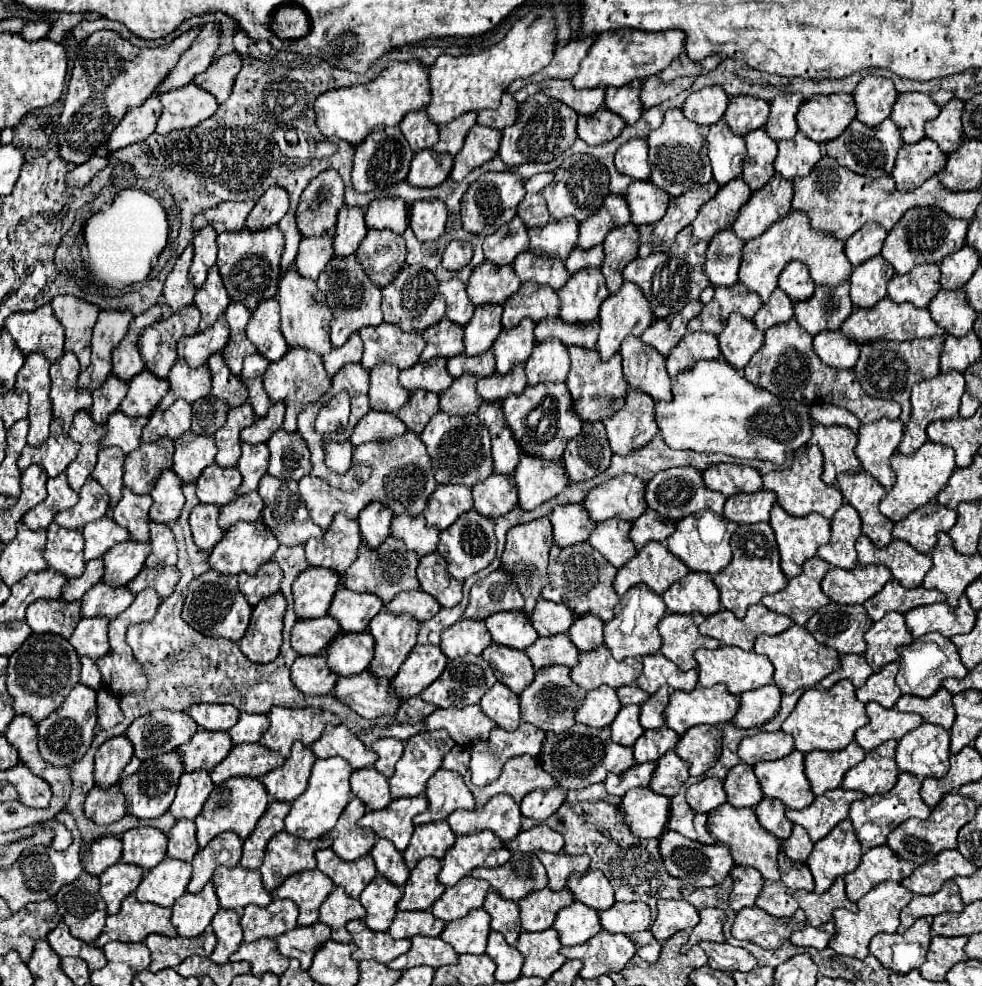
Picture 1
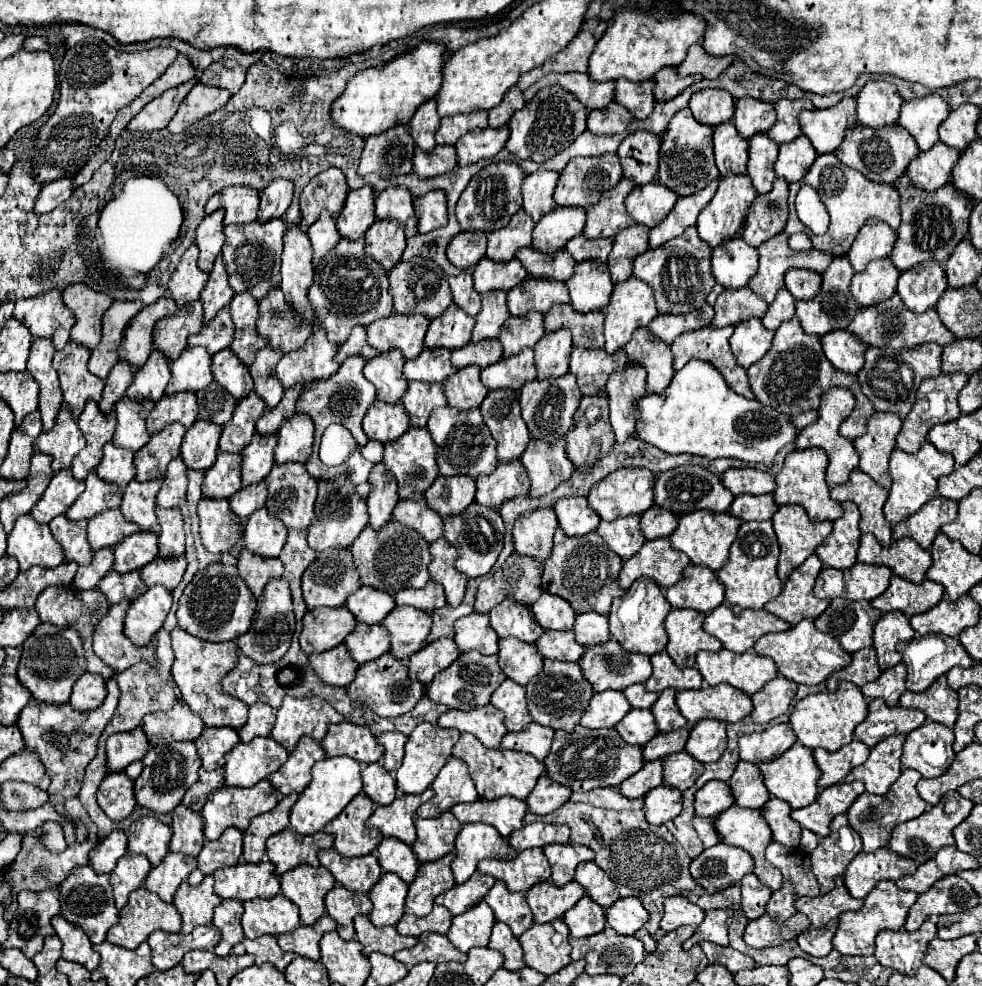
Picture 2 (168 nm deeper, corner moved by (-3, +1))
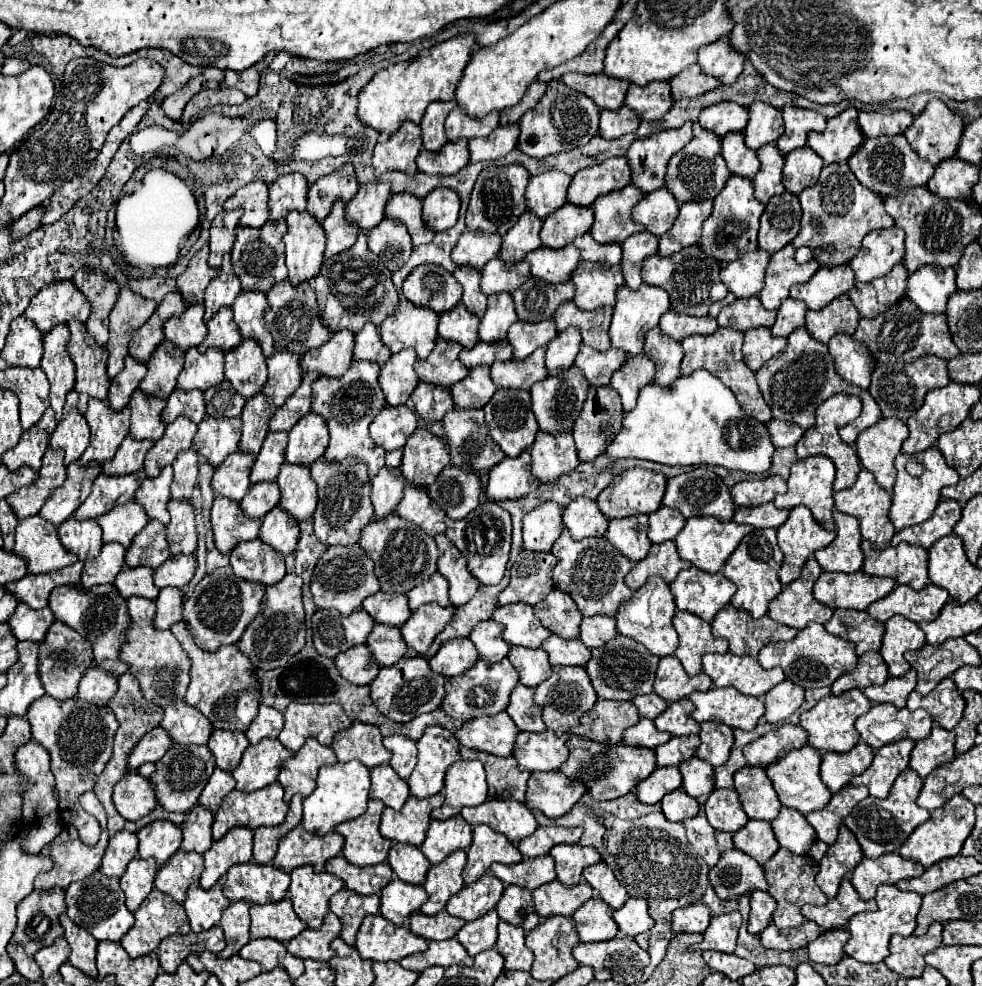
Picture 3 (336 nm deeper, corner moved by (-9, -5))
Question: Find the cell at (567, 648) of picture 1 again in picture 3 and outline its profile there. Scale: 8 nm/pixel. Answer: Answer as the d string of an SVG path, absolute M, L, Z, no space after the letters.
M552 634L542 648L550 654L550 664L552 666L564 666L564 664L574 664L574 666L586 666L590 660L590 650L578 640L564 640L556 634Z

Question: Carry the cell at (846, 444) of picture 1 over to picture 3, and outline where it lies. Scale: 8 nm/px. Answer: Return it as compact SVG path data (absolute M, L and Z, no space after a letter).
M834 394L830 396L828 400L824 400L818 408L816 408L816 422L812 428L808 428L804 432L804 436L800 438L800 442L796 444L796 454L798 458L806 458L806 456L814 456L814 454L822 454L822 456L828 456L834 466L836 466L836 480L834 480L834 490L844 490L844 488L850 488L860 472L860 462L858 462L858 456L854 452L852 446L848 446L840 436L838 436L838 426L844 426L848 422L852 422L854 418L858 418L860 414L860 408L862 408L862 402L860 398L854 398L854 396L848 396L848 394Z

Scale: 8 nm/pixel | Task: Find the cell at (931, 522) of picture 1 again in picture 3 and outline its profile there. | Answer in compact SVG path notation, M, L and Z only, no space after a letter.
M942 500L938 502L936 510L928 520L896 532L890 544L898 546L900 542L908 542L928 550L936 540L952 534L952 528L960 520L960 514L962 514L962 506L956 500Z

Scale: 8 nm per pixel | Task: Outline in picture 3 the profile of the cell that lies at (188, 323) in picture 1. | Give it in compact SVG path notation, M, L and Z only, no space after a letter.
M192 304L182 314L168 318L164 322L166 338L182 350L198 346L206 336L206 324L204 324L202 316L204 316L204 306Z

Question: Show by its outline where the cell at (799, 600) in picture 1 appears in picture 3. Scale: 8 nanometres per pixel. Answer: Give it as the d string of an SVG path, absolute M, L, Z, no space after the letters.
M814 556L806 560L800 576L788 584L768 606L768 616L780 624L792 628L804 628L808 622L826 624L832 618L832 608L820 604L812 596L814 582L822 574L820 564Z

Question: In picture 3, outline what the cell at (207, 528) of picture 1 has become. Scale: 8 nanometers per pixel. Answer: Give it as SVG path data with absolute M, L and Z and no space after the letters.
M216 496L212 504L212 530L214 530L214 542L222 554L230 554L236 544L244 540L258 538L262 520L244 518L244 512L240 510L238 502L232 502L230 498Z

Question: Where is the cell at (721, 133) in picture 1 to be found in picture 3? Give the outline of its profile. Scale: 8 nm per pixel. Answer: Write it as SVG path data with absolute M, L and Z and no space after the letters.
M732 132L722 138L722 156L726 160L728 170L736 176L744 176L752 180L756 176L756 170L760 170L756 152L746 148L740 132Z

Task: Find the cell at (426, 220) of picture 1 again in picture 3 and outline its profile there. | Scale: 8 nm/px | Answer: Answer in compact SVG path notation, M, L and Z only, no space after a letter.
M436 188L424 198L424 224L434 230L442 232L456 224L460 210L460 196L452 188Z

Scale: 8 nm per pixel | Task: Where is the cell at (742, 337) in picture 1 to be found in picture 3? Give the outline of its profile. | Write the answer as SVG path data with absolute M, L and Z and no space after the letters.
M752 328L744 336L744 362L752 372L758 372L764 362L774 358L788 346L786 338L776 338L768 328Z

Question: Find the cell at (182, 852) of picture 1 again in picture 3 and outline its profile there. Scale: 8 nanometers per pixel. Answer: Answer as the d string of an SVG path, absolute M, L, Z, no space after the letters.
M194 806L194 810L188 810L182 822L182 848L186 852L198 852L204 854L212 846L212 822L214 814L204 806Z

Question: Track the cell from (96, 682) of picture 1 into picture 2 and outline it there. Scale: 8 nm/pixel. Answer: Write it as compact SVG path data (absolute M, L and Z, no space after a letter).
M52 586L52 588L46 588L46 590L38 596L34 608L36 608L36 612L38 612L38 616L40 616L42 622L50 622L50 624L54 624L54 626L58 626L58 628L74 626L74 628L80 632L88 672L98 674L98 676L102 676L104 680L108 680L110 676L114 676L112 668L106 666L106 664L94 654L92 647L94 628L96 628L98 620L100 620L100 618L106 614L106 610L108 610L108 602L106 602L106 598L98 592L98 588L86 590L86 592L76 592L74 588L54 588L54 586Z

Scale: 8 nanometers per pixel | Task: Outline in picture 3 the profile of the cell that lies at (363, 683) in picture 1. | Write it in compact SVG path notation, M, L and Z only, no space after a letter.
M416 656L416 658L402 658L394 666L380 668L380 674L374 678L370 688L372 688L374 706L386 718L390 718L394 722L410 722L418 714L440 708L440 704L446 696L446 690L444 690L446 682L448 682L448 676L432 672L428 666L428 660L422 656Z

